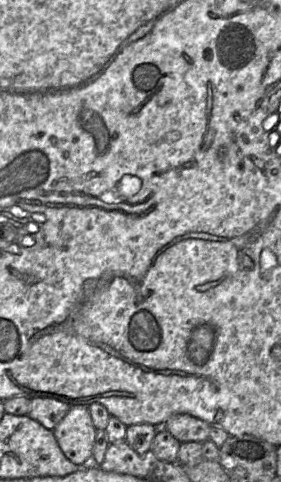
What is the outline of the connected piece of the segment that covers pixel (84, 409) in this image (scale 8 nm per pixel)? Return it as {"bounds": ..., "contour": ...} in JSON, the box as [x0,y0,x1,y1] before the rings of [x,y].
{"bounds":[52,405,96,466],"contour":[[[70,405],[69,411],[52,432],[68,460],[78,466],[91,464],[96,428],[94,427],[88,405]]]}

